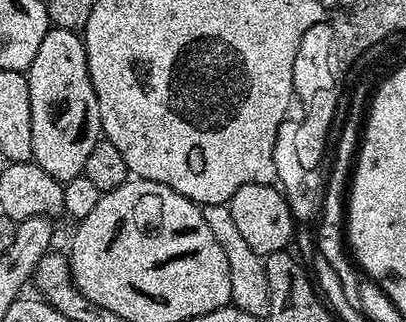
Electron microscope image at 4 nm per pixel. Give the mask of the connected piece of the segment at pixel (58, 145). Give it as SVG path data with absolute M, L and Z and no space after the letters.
M51 27L24 75L32 98L33 163L60 182L83 175L88 154L102 136L100 102L88 70L85 39L72 30Z

